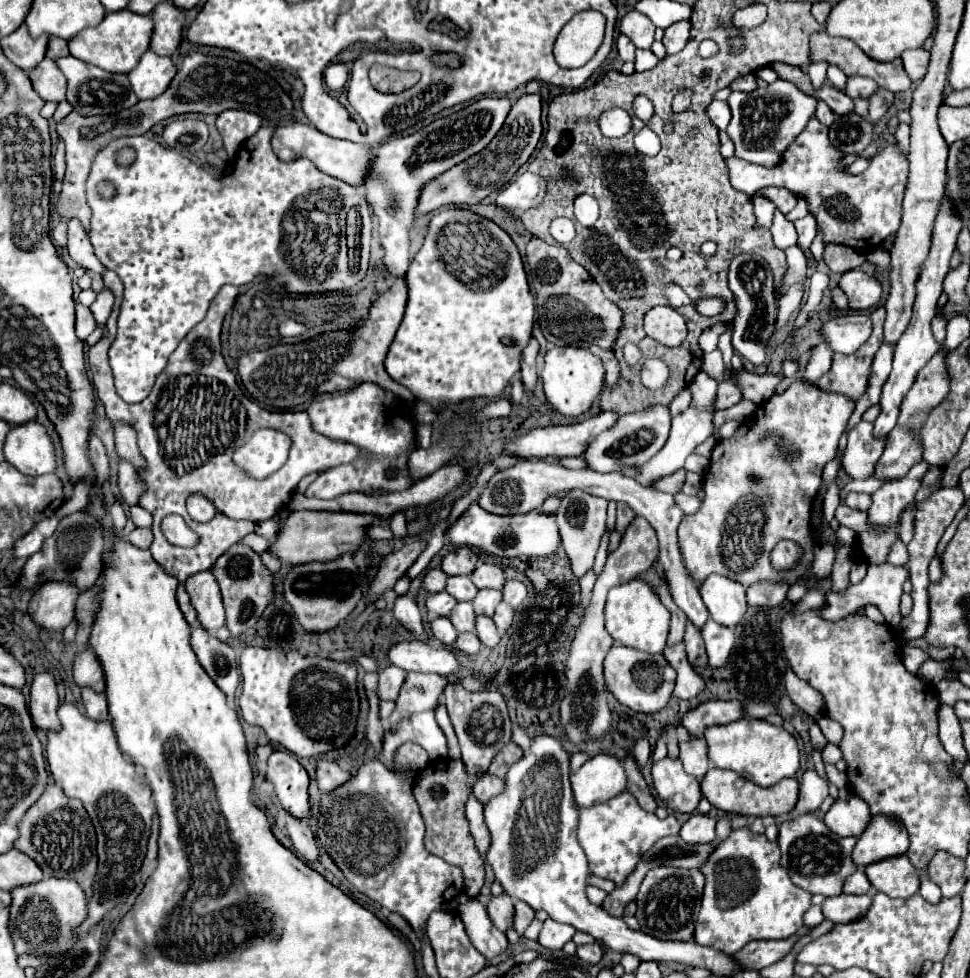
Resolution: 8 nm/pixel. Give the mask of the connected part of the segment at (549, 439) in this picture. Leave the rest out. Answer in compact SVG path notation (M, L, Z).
M600 412L598 416L586 418L584 422L578 424L570 424L570 426L548 426L548 428L538 428L538 430L530 430L524 436L518 436L512 444L506 446L508 452L516 454L516 456L524 456L524 458L544 458L544 456L558 456L558 458L568 458L568 456L582 456L584 448L588 448L588 444L592 444L592 440L612 428L612 424L616 424L618 414L616 412Z

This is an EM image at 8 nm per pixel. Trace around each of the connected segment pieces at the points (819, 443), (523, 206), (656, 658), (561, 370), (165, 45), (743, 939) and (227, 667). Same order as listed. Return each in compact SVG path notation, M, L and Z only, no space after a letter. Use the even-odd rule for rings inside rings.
M800 378L800 380L792 382L784 394L778 394L776 398L760 404L754 418L748 420L746 424L742 424L732 434L732 438L720 440L714 446L708 472L704 474L702 506L696 514L684 516L684 520L678 526L678 540L680 540L684 564L690 572L690 576L696 580L696 584L706 580L706 576L710 576L710 574L722 574L730 580L740 582L744 588L748 588L760 580L784 581L792 586L794 582L800 580L800 576L808 576L806 578L808 592L820 590L820 592L828 594L832 590L830 576L818 578L812 572L816 538L814 538L810 516L812 516L812 502L820 490L822 470L834 458L836 448L838 448L838 438L844 432L854 408L856 408L856 402L848 400L848 396L840 396L836 392L834 394L820 392L820 388L816 388L816 384ZM782 538L794 540L804 548L804 558L800 564L785 573L774 572L770 566L770 560L768 560L772 546Z
M524 172L512 184L508 184L506 190L498 194L496 204L502 208L526 212L528 208L540 206L544 196L546 196L544 178L532 172Z
M614 644L608 652L604 660L604 676L606 676L606 688L616 696L620 704L636 712L648 712L648 714L658 712L668 704L676 682L676 672L664 660L662 654L648 654L620 644Z
M552 348L544 354L542 384L548 404L568 418L588 412L604 388L604 364L598 356L584 348Z
M160 2L152 14L154 32L150 40L150 50L160 56L172 56L182 40L184 12L176 8L172 2Z
M748 828L734 830L726 840L718 842L700 872L706 876L706 888L694 932L698 944L736 954L752 940L776 940L764 936L788 938L804 924L802 914L808 910L812 894L788 880L780 866L778 844L768 842L764 834L754 834Z
M202 626L192 628L190 644L198 656L198 662L208 672L208 676L216 682L216 686L224 690L227 700L235 699L236 686L238 686L238 664L236 664L234 648L220 642Z

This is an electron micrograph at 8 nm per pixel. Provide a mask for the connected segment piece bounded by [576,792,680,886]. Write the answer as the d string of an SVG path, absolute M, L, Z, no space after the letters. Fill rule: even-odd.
M624 792L606 802L588 808L576 806L580 812L578 820L578 842L584 848L590 864L590 872L600 878L610 878L620 886L626 876L634 870L636 862L652 848L652 844L664 836L680 832L680 822L674 816L664 820L650 812L644 812L630 792Z

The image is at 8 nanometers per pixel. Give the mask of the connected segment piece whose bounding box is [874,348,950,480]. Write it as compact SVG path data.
M948 348L938 350L938 352L928 360L928 364L916 374L916 380L914 380L912 388L908 390L908 394L904 396L904 400L902 400L902 404L900 404L900 416L898 416L896 428L894 428L894 430L888 434L888 438L886 438L886 448L884 448L882 458L880 458L878 464L876 464L874 478L892 480L892 478L906 476L908 470L910 470L914 464L918 464L918 462L924 460L924 446L920 444L920 428L924 426L924 420L928 418L928 412L948 396L950 380L948 380L948 368L946 368L946 364L944 364L948 352L950 352Z

